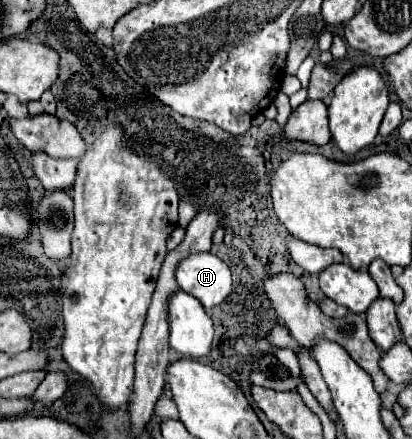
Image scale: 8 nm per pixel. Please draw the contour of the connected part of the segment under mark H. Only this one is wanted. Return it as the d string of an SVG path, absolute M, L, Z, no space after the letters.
M191 252L175 270L181 290L195 296L205 310L219 306L231 294L231 270L211 252Z

